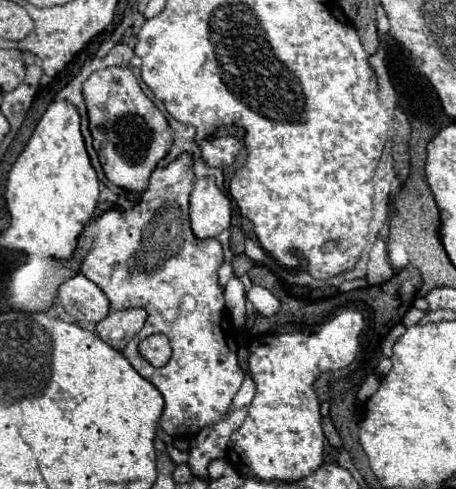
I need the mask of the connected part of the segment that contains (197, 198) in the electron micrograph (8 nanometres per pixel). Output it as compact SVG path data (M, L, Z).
M213 177L197 179L189 201L191 229L197 239L213 239L230 227L231 204L229 196L217 189Z

